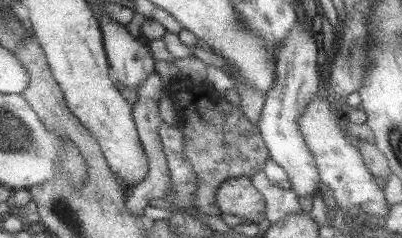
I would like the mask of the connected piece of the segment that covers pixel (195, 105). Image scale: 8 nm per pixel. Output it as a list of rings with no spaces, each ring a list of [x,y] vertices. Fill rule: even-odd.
[[[182,76],[177,82],[167,87],[168,94],[172,97],[173,109],[176,111],[176,123],[173,126],[181,130],[184,137],[184,156],[193,168],[194,176],[198,179],[195,181],[196,193],[194,193],[193,207],[199,213],[205,215],[221,215],[216,204],[215,193],[217,188],[229,178],[240,175],[249,176],[258,169],[262,169],[267,159],[268,149],[260,136],[259,128],[256,124],[251,123],[243,114],[240,108],[229,105],[224,96],[215,92],[212,86],[205,80],[202,83],[195,84],[189,79]],[[208,96],[216,97],[217,101],[209,102]]]

